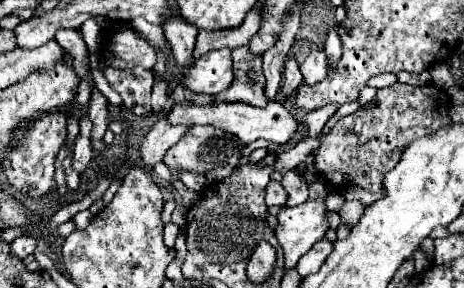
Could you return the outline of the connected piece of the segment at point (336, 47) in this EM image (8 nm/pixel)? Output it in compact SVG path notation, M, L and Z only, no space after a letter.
M340 24L332 26L326 34L326 44L324 46L326 46L326 52L328 52L328 64L338 62L338 58L342 54L342 42L340 42L340 36L338 36L338 28L340 28Z

